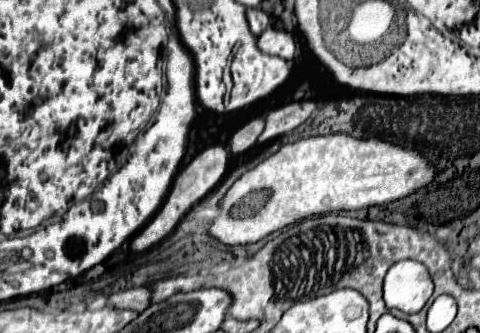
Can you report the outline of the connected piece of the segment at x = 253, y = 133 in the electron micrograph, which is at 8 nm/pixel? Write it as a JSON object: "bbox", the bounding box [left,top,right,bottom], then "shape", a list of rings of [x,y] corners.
{"bbox":[227,116,265,156],"shape":[[[257,116],[257,118],[253,118],[253,120],[249,120],[245,126],[241,126],[241,128],[229,138],[229,144],[227,144],[229,152],[231,152],[233,156],[237,156],[237,154],[243,154],[243,152],[247,152],[249,148],[253,148],[253,146],[257,144],[257,138],[261,136],[263,128],[265,128],[265,116]]]}

